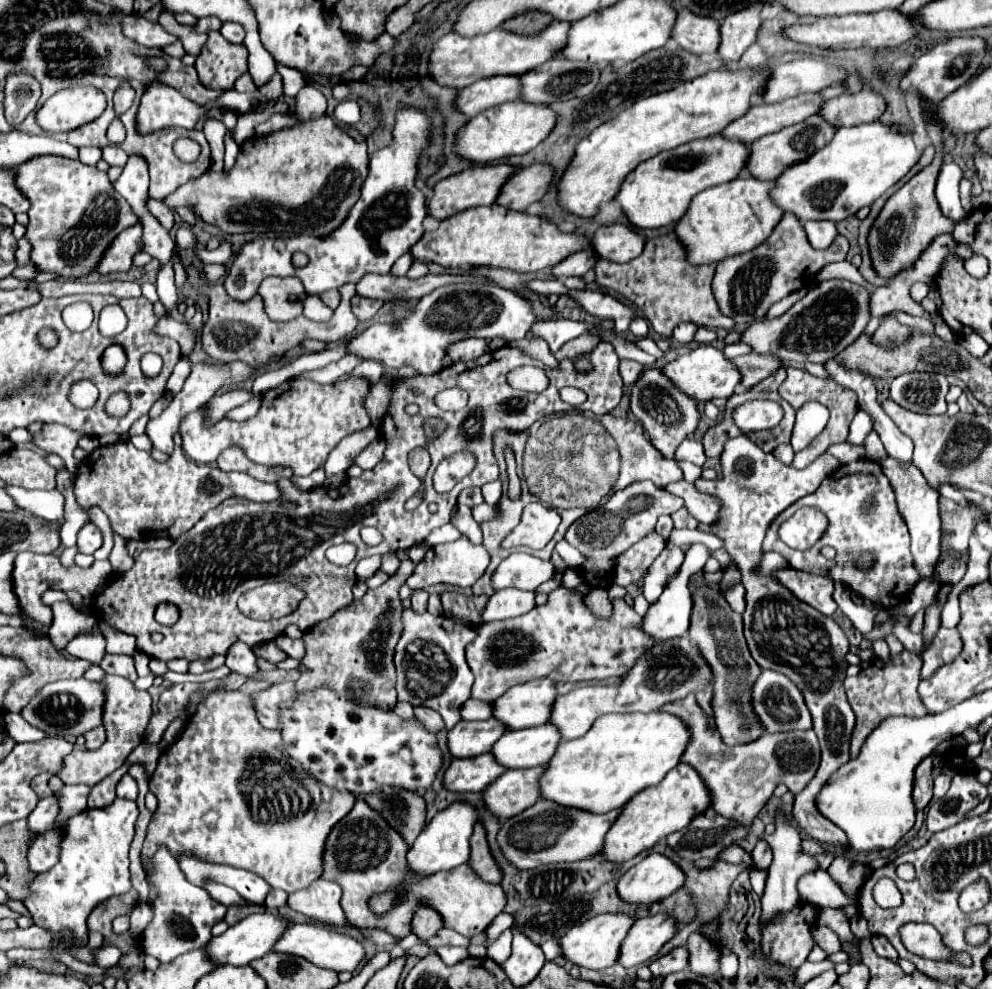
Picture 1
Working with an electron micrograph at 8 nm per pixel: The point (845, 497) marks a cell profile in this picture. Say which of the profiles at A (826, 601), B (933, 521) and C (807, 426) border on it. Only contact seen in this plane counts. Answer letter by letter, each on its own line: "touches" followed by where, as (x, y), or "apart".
A: touches (814, 573)
B: touches (903, 519)
C: apart

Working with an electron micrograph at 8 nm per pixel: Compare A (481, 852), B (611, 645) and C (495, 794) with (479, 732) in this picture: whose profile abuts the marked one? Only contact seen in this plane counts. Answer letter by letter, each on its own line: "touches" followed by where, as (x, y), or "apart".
A: apart
B: apart
C: apart

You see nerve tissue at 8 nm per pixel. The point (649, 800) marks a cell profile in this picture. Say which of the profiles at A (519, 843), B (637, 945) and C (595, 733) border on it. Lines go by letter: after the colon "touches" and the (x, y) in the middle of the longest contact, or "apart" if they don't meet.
A: touches (608, 830)
B: apart
C: touches (650, 786)

